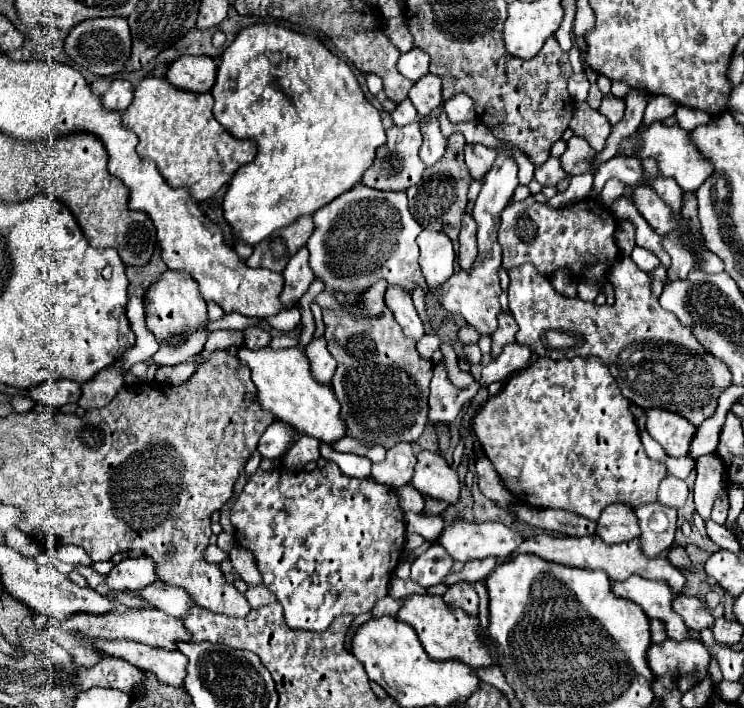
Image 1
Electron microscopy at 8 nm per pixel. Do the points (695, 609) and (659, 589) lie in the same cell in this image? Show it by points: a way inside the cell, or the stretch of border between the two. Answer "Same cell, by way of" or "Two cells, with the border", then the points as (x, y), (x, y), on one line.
Two cells, with the border (682, 595), (674, 601), (674, 609), (680, 613), (692, 633)

